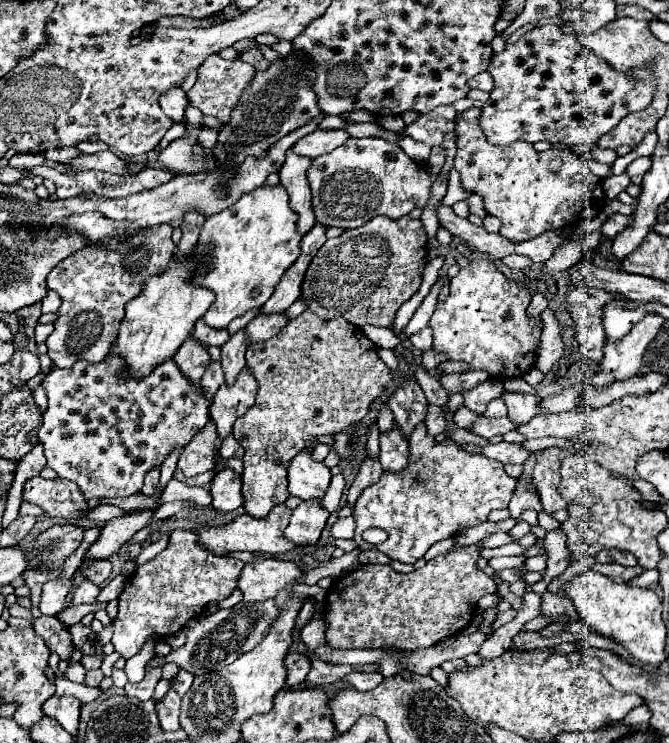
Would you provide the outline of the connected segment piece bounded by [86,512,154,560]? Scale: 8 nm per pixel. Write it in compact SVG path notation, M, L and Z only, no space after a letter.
M132 512L128 516L110 520L100 530L100 540L88 550L86 558L108 558L112 556L120 546L124 546L140 528L144 528L152 520L154 512Z

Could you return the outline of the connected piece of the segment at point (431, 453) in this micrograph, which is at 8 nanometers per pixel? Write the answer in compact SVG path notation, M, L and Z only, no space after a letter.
M418 424L414 432L408 436L408 452L410 452L410 466L402 472L388 472L384 470L380 480L372 486L368 486L362 496L358 498L354 506L354 520L356 520L356 532L354 532L354 542L358 544L360 550L370 550L372 544L364 542L362 532L370 526L382 528L388 534L388 540L374 546L376 550L384 552L388 558L404 562L404 564L414 564L418 558L422 558L428 548L444 538L456 536L458 532L478 526L486 522L488 514L496 508L508 508L508 502L512 500L516 480L510 478L504 472L504 466L498 464L496 460L488 460L482 454L468 454L464 452L456 442L436 442L434 436L428 436L426 424Z

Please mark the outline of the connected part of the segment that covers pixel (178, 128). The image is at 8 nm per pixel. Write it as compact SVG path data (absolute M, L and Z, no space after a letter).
M174 123L173 126L166 132L166 134L161 139L159 146L164 149L166 148L173 140L180 138L185 133L185 125L182 123Z

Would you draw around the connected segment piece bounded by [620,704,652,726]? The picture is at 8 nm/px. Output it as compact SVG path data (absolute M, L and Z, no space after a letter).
M642 704L642 706L638 706L638 708L634 708L634 712L628 712L628 716L620 722L620 724L634 724L634 726L638 726L638 724L646 724L648 720L650 720L650 710Z

